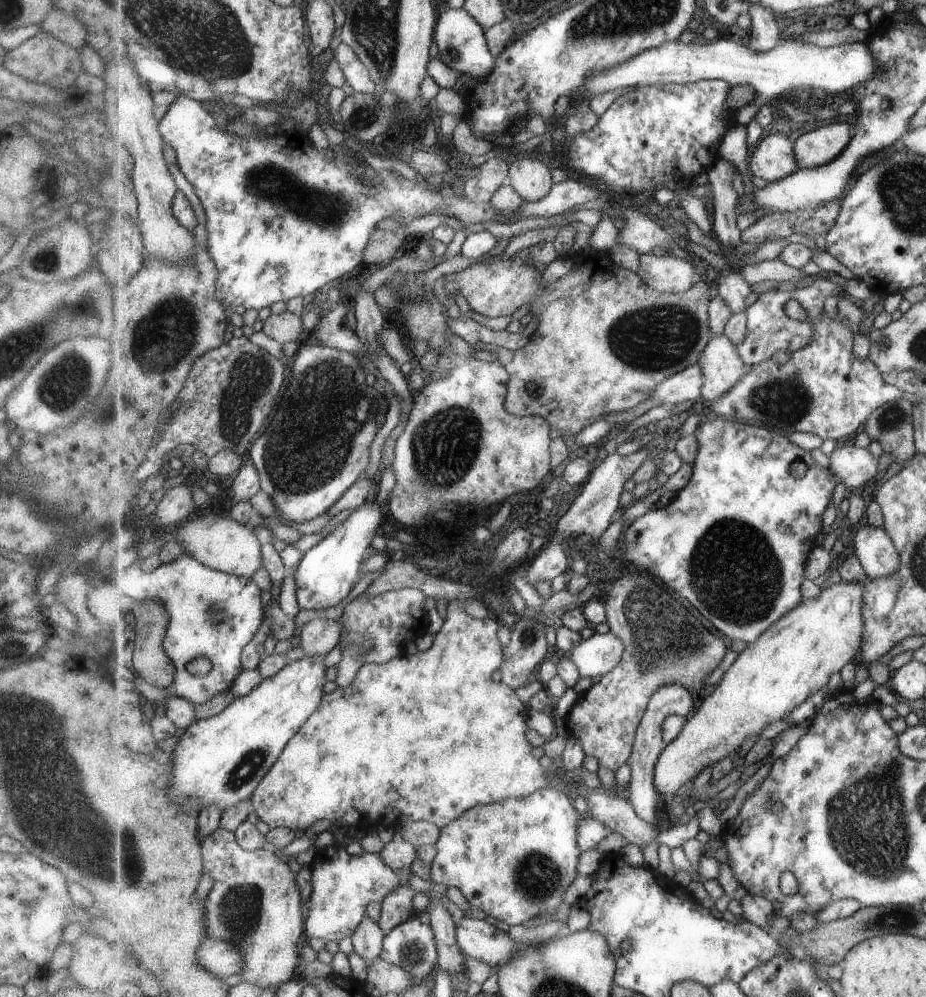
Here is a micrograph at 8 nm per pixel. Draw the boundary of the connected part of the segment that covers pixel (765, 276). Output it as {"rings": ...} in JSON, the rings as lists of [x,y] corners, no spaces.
{"rings":[[[779,258],[746,264],[740,273],[751,286],[767,280],[780,283],[799,282],[807,276],[803,270],[789,266]]]}

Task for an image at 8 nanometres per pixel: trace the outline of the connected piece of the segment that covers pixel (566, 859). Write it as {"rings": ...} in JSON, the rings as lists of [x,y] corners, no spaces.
{"rings":[[[541,789],[531,794],[530,797],[506,799],[505,801],[497,801],[493,805],[474,806],[473,809],[441,831],[437,844],[438,853],[430,866],[432,880],[435,883],[441,882],[446,887],[459,889],[475,908],[480,908],[487,915],[495,917],[509,926],[523,924],[529,918],[535,918],[536,916],[541,916],[541,914],[546,914],[548,920],[550,916],[557,912],[559,904],[564,902],[566,890],[569,888],[569,884],[573,884],[573,880],[577,876],[577,864],[579,864],[579,856],[581,856],[582,852],[577,842],[578,822],[578,811],[573,807],[571,800],[565,796],[563,789]]]}

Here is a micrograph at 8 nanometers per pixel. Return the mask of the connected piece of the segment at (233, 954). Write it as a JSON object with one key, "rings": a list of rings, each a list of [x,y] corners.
{"rings":[[[213,937],[207,938],[205,944],[197,950],[197,960],[199,966],[219,978],[240,974],[244,965],[242,955],[238,951],[224,939]]]}

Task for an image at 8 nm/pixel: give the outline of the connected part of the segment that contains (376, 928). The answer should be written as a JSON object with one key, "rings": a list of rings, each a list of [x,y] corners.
{"rings":[[[368,914],[352,934],[353,951],[365,961],[375,960],[384,947],[386,932]]]}

